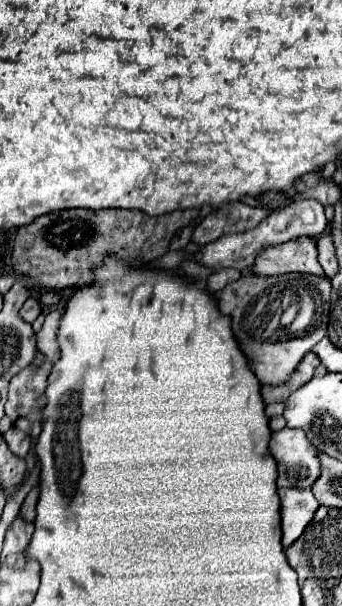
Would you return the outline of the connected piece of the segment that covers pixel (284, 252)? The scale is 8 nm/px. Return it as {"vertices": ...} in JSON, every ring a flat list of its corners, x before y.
{"vertices":[[299,237,293,241,285,241,281,245,269,245,261,249,251,271,253,275,261,277,285,273,311,273,323,277,323,269,317,261,315,239,309,237]]}

